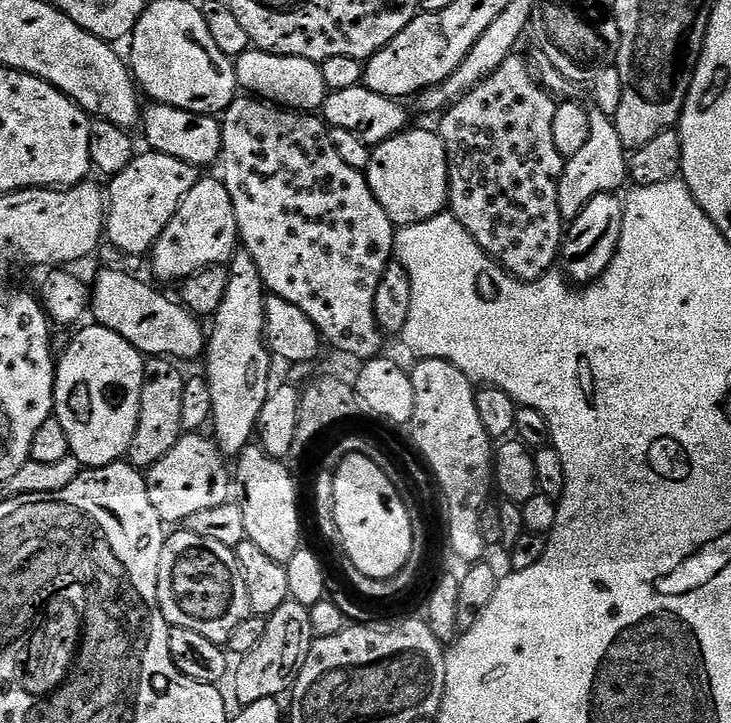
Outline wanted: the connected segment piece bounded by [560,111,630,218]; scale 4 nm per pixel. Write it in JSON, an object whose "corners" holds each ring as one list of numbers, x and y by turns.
{"corners":[[593,111,590,118,590,142,578,150,564,165,564,177,560,179,560,209,565,218,575,218,594,198,603,192,616,192,629,179,629,153,618,138,613,117]]}

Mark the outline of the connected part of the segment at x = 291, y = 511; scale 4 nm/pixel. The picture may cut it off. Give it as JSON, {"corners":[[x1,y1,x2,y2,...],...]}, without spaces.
{"corners":[[256,442,249,444,234,464,234,480,238,485,238,492,240,488,238,500,246,514,248,539,268,557,274,558,274,562,285,566,302,546,300,492,296,489,296,480,288,466,285,461,273,458]]}

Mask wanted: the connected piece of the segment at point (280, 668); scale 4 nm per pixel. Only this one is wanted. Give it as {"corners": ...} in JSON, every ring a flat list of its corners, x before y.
{"corners":[[288,599,285,604,278,606,278,610,274,610,272,616,267,617,268,625,266,626,266,634,262,634,262,638,255,646,248,651,245,656,239,657,238,663,234,668,234,680,236,676,236,700,237,705,243,706,250,702,259,702,262,698,283,697,295,684,298,674,302,670,302,666,306,662,306,654,310,654,310,646,314,639,312,635,312,627,310,626,310,614,308,608,302,606,296,600]]}

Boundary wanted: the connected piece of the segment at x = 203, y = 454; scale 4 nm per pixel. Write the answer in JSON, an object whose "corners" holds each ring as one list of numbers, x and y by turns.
{"corners":[[188,432,181,435,180,440,174,446,174,450,170,450,170,454,166,454,166,458,158,458,158,462,154,462,154,466,146,469,150,502,153,504,154,510,158,510,158,518,164,521,165,525,183,525,192,515,199,514,202,510,214,510,214,506,222,506,229,503,230,496,228,496,228,491,231,488,233,491,234,488,229,461,224,453,221,452,215,439,211,435,204,435,200,432]]}

